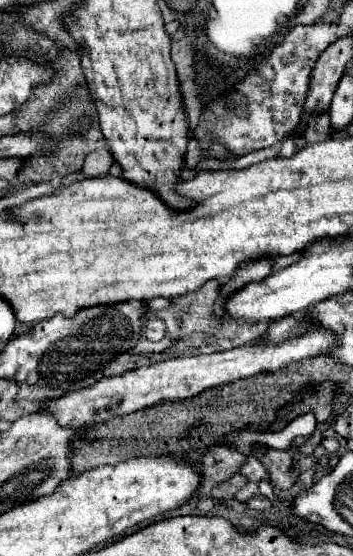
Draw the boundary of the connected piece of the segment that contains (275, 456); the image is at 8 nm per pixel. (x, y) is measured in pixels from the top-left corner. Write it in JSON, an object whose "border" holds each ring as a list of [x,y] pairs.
{"border":[[[269,449],[265,455],[259,455],[261,463],[265,465],[265,469],[271,475],[271,485],[279,487],[279,489],[287,489],[295,483],[297,473],[291,471],[291,449],[287,451],[275,451]]]}

